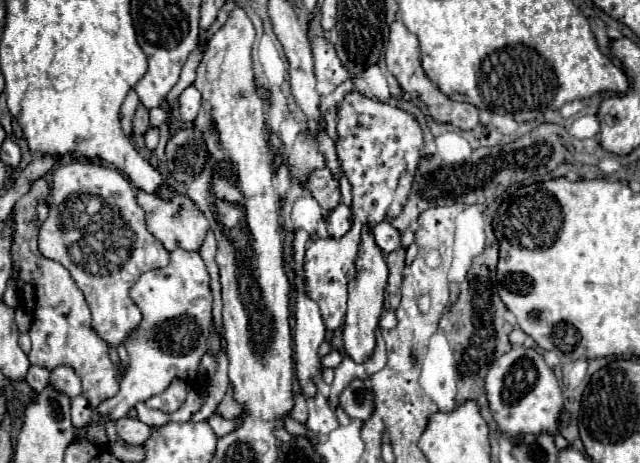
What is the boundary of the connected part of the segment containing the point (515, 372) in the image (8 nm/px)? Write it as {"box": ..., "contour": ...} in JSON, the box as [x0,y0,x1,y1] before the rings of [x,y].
{"box":[485,346,563,440],"contour":[[[513,346],[505,356],[497,358],[485,378],[489,410],[501,432],[509,432],[515,440],[519,432],[539,434],[547,430],[557,434],[557,416],[563,410],[563,394],[553,370],[545,364],[543,356],[525,346]]]}

